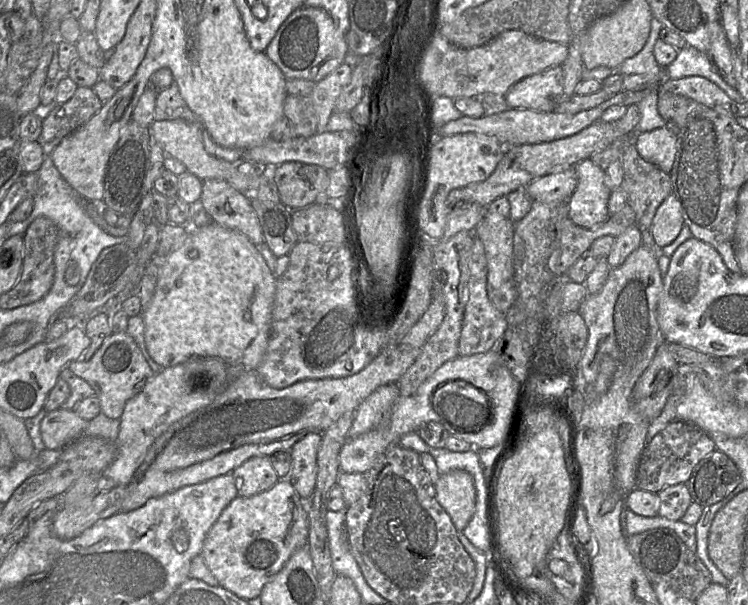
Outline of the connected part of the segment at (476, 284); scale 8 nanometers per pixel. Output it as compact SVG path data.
M474 238L470 256L469 298L465 307L462 330L458 343L458 356L485 353L497 347L507 329L506 314L499 311L487 293L487 259L482 241Z

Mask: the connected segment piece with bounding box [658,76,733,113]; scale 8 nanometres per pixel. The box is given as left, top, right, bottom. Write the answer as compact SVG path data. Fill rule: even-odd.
M699 76L665 79L658 85L658 92L684 96L708 107L723 107L732 113L732 100L717 85Z

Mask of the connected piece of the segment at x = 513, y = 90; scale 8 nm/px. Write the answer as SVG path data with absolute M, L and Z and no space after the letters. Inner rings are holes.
M555 66L515 83L505 94L510 109L552 112L561 102L564 72Z

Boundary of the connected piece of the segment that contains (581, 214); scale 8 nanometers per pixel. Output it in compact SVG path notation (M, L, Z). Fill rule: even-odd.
M591 158L574 166L577 186L567 201L567 216L578 226L591 228L605 222L609 217L610 189L605 183L605 170Z

